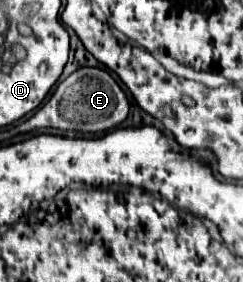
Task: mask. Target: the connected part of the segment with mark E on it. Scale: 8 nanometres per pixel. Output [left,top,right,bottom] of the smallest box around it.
[29,68,129,134]

